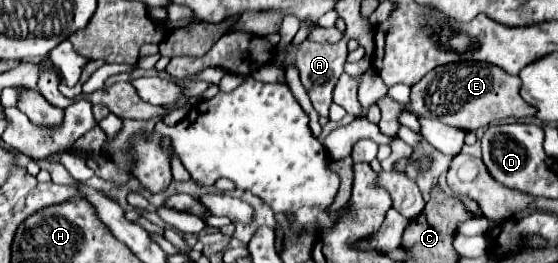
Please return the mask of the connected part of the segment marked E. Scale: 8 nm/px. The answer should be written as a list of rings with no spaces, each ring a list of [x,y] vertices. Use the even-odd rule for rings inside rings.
[[[457,61],[449,65],[435,67],[429,71],[419,83],[411,87],[411,103],[407,107],[391,101],[389,97],[383,97],[377,101],[381,109],[381,121],[379,129],[381,133],[393,137],[399,129],[397,115],[399,111],[409,111],[413,115],[421,115],[427,119],[437,119],[445,125],[463,129],[463,131],[473,131],[491,123],[497,123],[499,119],[507,117],[531,117],[535,111],[527,107],[527,103],[519,95],[521,89],[521,79],[505,73],[501,67],[489,65],[489,63],[479,63],[479,61]]]

